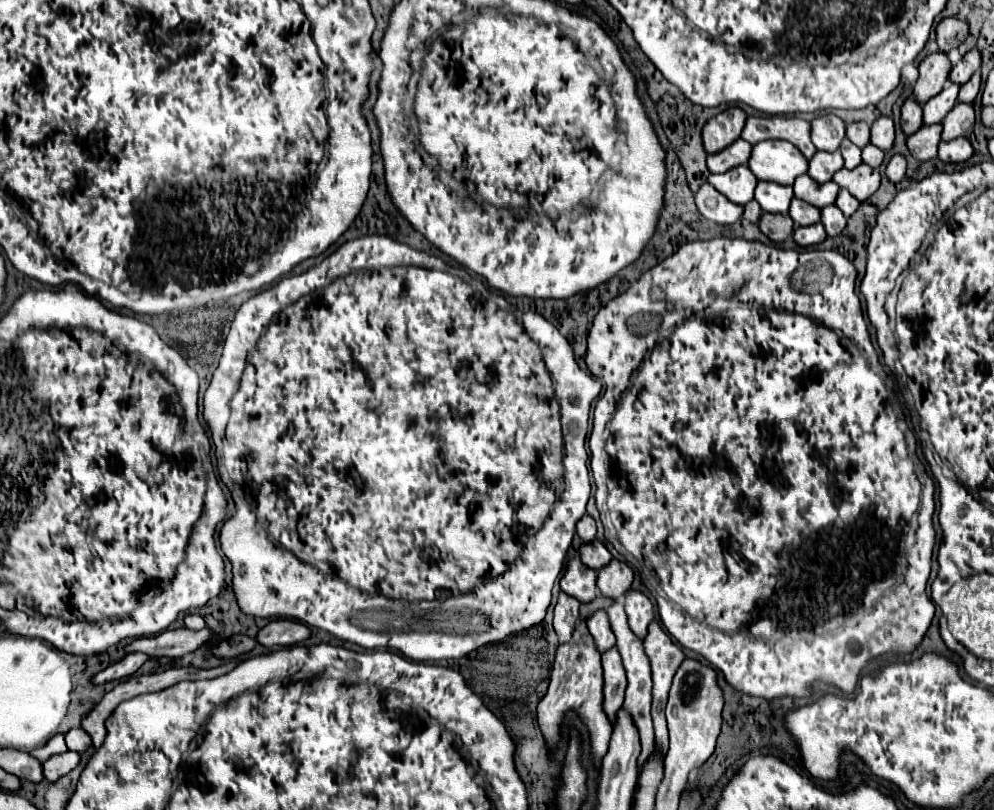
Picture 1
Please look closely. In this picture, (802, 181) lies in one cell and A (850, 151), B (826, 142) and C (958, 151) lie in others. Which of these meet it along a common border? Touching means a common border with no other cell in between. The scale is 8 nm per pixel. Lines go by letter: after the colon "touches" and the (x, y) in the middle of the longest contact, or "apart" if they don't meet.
A: apart
B: apart
C: apart

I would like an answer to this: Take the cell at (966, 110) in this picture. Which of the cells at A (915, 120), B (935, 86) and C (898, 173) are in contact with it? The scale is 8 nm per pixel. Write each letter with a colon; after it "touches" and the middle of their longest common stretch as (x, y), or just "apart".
A: apart
B: apart
C: apart

